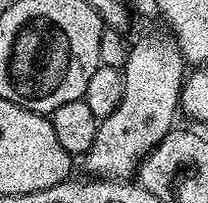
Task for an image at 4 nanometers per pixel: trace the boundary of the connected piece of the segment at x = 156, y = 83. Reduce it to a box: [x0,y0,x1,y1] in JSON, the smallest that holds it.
[83,29,187,179]

